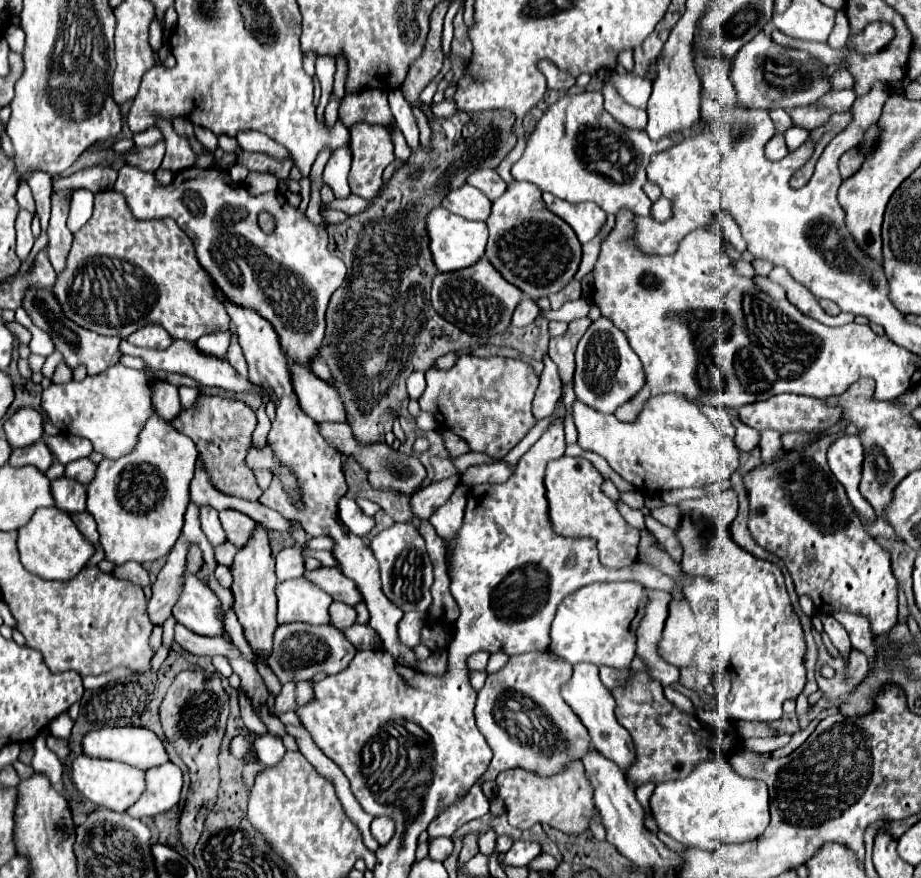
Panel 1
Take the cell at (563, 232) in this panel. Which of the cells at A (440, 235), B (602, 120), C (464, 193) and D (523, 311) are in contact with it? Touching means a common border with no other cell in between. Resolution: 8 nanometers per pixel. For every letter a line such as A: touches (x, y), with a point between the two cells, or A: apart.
A: touches (487, 239)
B: touches (529, 182)
C: touches (489, 211)
D: touches (530, 298)

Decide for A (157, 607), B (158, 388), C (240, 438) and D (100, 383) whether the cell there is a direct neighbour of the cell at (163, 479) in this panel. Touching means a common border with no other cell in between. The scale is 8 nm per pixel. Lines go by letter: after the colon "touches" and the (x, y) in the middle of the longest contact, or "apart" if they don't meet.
A: touches (172, 548)
B: touches (160, 416)
C: touches (187, 436)
D: touches (134, 444)

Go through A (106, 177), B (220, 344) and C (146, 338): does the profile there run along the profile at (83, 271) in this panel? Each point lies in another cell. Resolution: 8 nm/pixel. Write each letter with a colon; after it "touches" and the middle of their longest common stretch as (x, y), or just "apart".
A: touches (103, 189)
B: touches (212, 333)
C: touches (150, 324)

